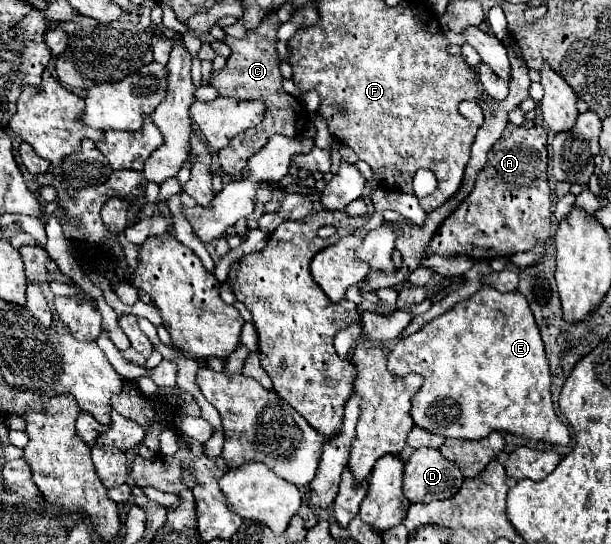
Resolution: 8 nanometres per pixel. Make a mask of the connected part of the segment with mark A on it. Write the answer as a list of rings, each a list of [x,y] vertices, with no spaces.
[[[509,123],[503,137],[489,151],[487,165],[479,171],[475,189],[465,201],[443,221],[429,243],[427,255],[469,255],[473,259],[509,257],[519,251],[531,251],[549,239],[551,231],[551,189],[547,183],[547,131],[539,125],[525,127]]]

